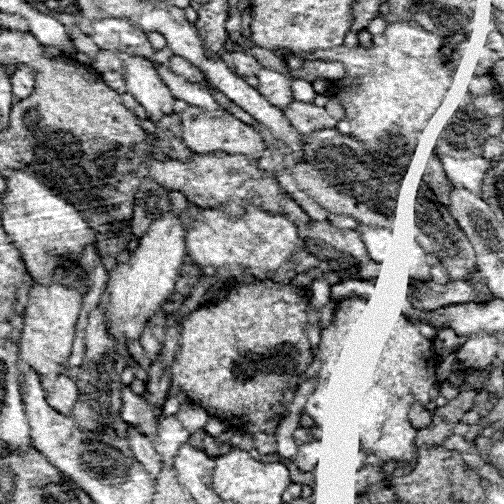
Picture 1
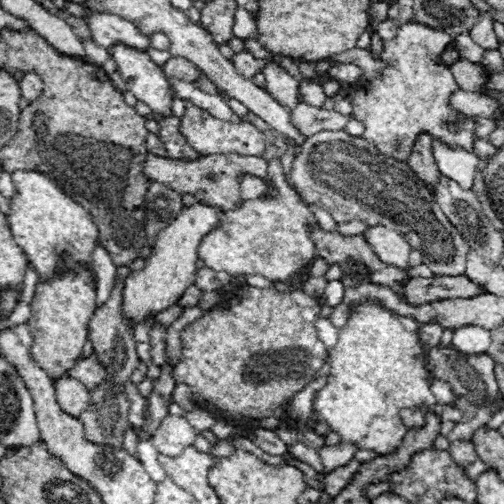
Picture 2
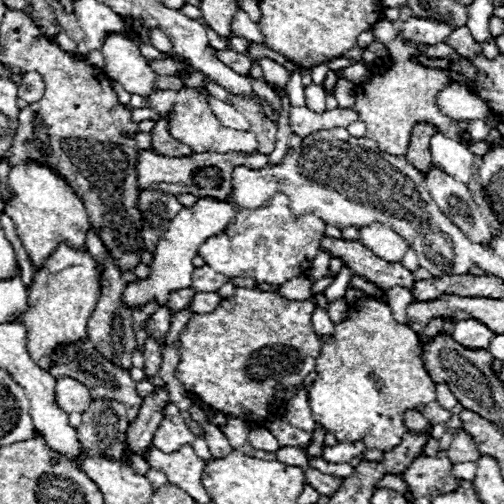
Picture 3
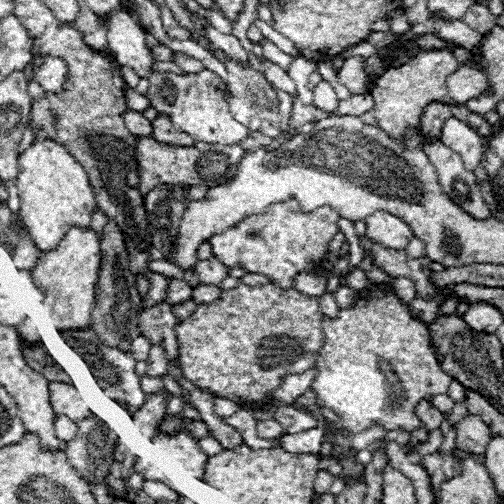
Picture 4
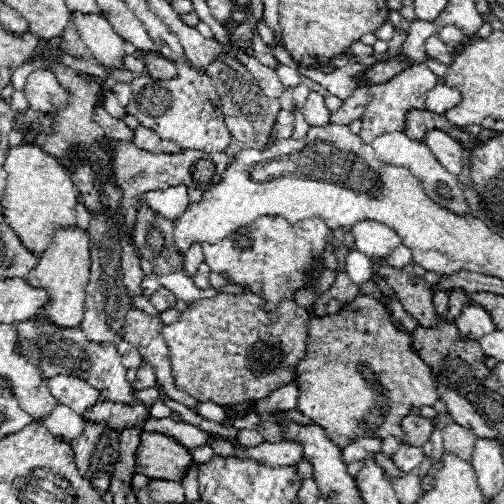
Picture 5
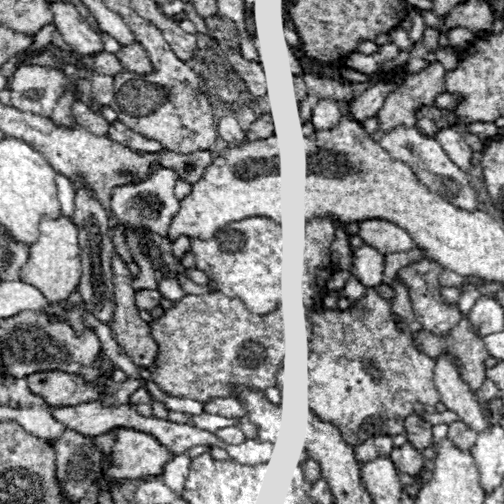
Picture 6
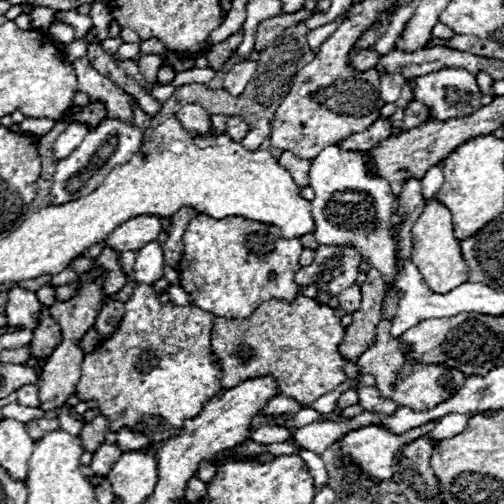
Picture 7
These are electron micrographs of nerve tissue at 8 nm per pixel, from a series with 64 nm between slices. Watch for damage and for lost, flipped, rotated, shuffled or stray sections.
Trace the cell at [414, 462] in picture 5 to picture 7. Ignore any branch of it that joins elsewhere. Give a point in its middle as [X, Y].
[107, 454]

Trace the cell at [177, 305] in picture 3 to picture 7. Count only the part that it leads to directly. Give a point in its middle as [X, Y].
[349, 300]

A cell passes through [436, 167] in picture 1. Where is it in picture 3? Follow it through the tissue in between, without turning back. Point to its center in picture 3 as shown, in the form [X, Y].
[419, 154]

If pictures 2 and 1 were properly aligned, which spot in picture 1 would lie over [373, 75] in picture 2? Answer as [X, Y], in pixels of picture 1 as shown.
[363, 72]

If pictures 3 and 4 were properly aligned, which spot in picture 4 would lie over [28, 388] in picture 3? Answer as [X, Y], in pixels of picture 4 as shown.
[22, 393]

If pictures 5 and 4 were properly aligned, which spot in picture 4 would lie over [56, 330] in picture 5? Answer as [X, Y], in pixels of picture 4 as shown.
[61, 325]

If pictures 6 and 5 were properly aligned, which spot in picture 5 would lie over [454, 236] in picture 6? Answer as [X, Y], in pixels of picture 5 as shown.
[440, 235]

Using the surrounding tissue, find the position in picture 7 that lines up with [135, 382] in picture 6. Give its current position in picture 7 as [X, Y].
[357, 383]

